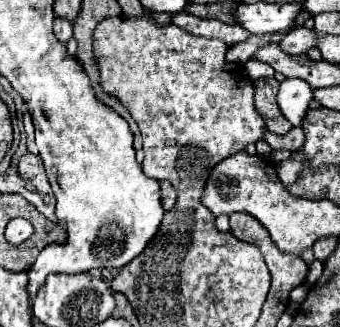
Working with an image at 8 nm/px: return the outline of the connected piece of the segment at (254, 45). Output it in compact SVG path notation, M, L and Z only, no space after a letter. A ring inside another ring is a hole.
M266 34L266 36L250 36L244 44L240 42L240 44L234 44L234 46L230 46L230 50L228 50L228 54L226 54L226 58L230 58L230 62L238 62L238 64L244 64L244 62L248 62L254 54L256 54L256 50L260 50L262 46L266 46L266 44L270 44L270 42L280 42L280 38L282 38L284 34Z

